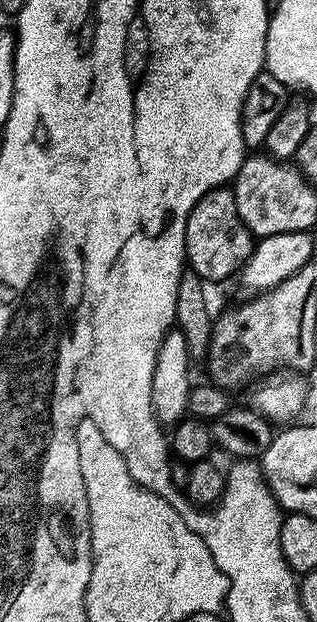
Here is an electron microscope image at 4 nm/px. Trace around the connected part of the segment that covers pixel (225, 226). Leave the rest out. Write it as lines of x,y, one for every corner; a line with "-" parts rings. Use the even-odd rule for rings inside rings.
229,187
213,188
188,214
186,227
186,263
189,271
202,277
203,281
226,280
242,271
252,254
256,240
244,226
236,210
234,193

